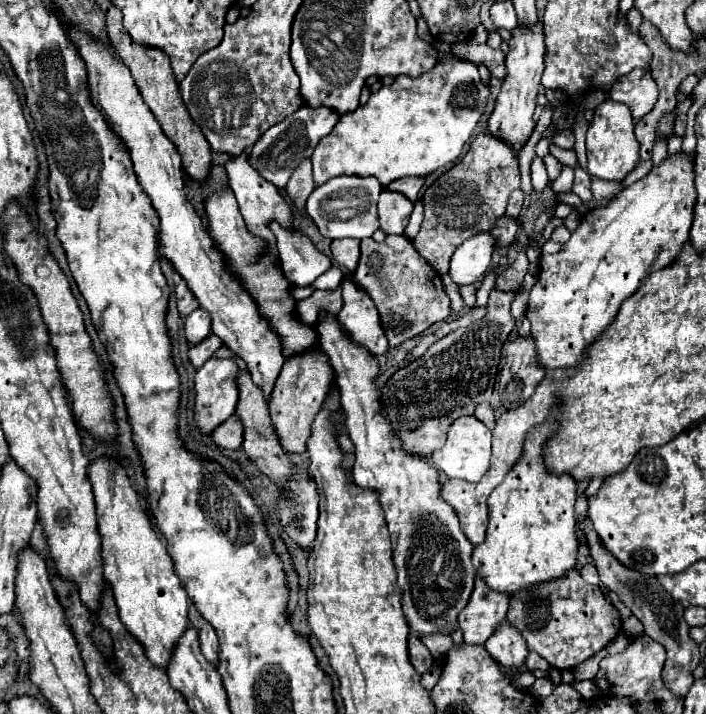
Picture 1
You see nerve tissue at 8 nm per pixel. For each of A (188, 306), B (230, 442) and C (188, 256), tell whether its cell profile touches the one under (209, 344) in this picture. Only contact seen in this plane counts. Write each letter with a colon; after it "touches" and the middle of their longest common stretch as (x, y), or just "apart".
A: apart
B: apart
C: touches (218, 337)

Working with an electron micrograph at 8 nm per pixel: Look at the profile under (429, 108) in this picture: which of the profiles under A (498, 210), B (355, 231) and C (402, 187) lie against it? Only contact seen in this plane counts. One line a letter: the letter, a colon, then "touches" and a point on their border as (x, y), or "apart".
A: touches (450, 164)
B: touches (353, 174)
C: touches (402, 178)

